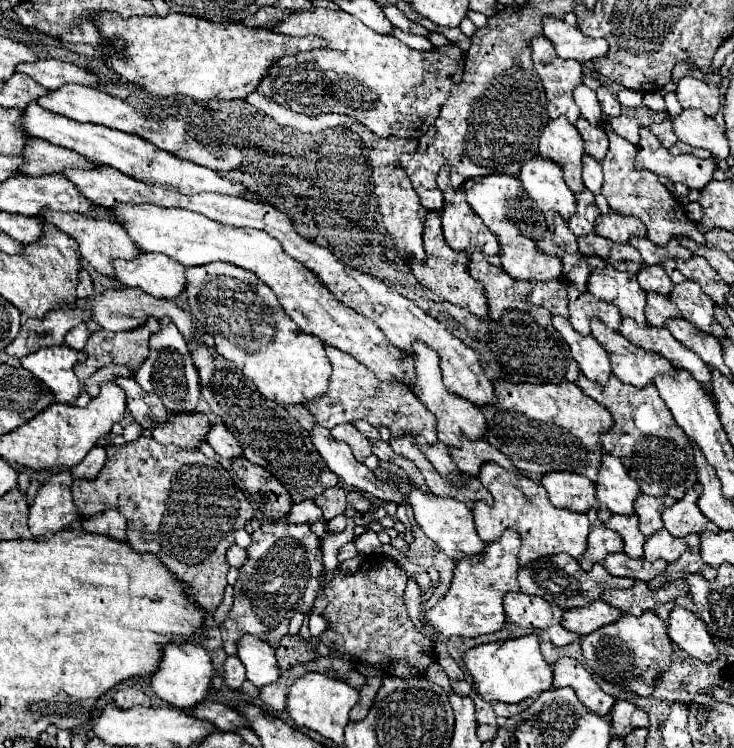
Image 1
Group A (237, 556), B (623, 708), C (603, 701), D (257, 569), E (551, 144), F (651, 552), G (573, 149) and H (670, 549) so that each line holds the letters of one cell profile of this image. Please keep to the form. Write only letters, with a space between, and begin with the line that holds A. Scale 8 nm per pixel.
A
B
C
D
E G
F H

